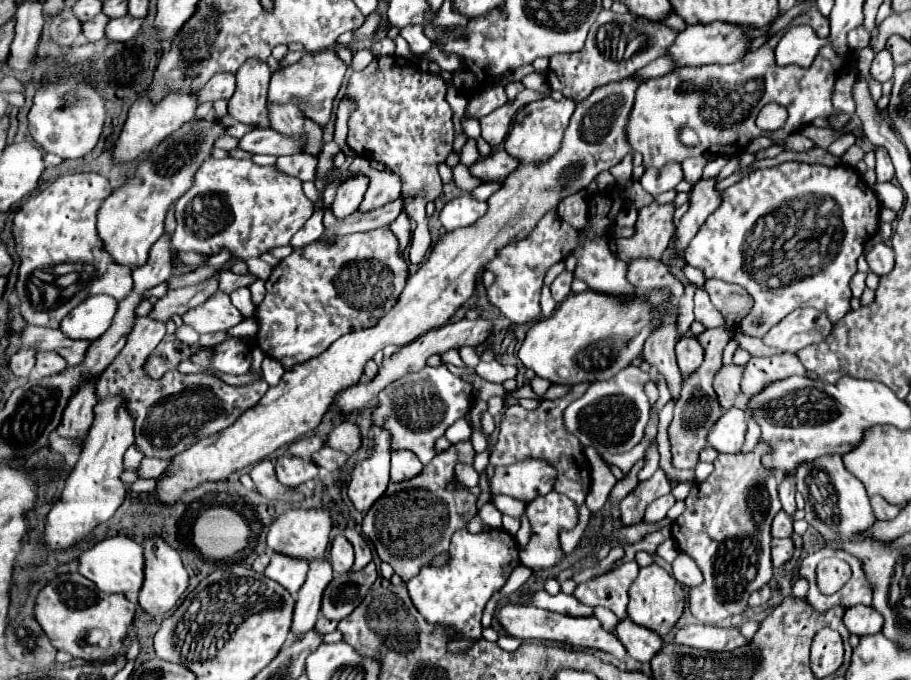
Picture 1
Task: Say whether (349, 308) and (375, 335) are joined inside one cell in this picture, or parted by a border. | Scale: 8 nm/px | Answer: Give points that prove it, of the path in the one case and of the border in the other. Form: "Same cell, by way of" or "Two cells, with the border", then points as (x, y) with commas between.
Two cells, with the border (331, 346), (340, 336), (348, 334), (348, 332), (370, 328), (370, 326), (376, 324), (382, 316), (385, 316), (385, 313), (391, 311), (397, 301)

